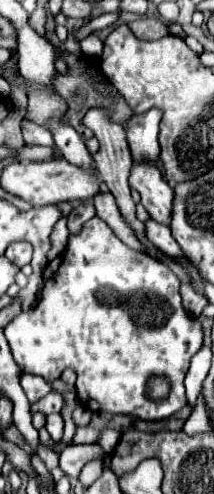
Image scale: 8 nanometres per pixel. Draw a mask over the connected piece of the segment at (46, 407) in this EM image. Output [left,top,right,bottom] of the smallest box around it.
[31,398,65,414]

